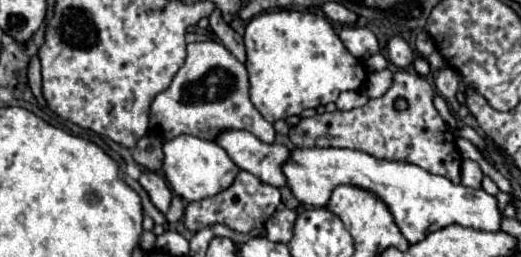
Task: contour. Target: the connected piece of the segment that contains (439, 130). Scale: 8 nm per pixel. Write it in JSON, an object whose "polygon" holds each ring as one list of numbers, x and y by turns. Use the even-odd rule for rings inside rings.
{"polygon":[[408,70,394,72,394,84,380,98,370,98,362,108,354,108,348,112,324,112,312,118,302,118,300,124,290,128,288,138,296,148,356,148,368,152,376,158,386,160,408,160,432,174,444,176,452,180,452,184,460,184,460,164,462,156,454,144,454,136,448,130,446,122,436,112,432,98,434,88,418,74,410,74],[396,98,408,100,408,110,394,110]]}

